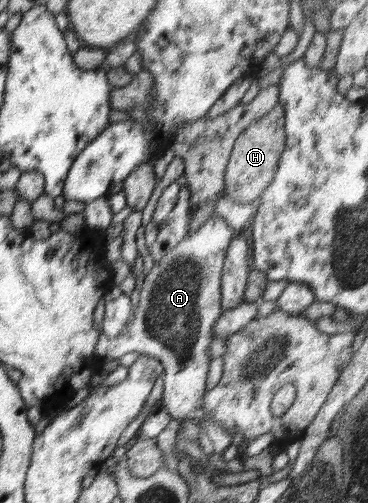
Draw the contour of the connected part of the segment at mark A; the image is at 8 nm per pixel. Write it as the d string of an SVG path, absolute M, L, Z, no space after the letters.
M215 213L197 231L187 233L170 253L164 255L159 263L153 264L151 271L145 276L143 286L136 291L135 313L126 330L114 339L101 336L95 348L96 355L100 355L107 362L131 352L158 359L164 367L162 402L169 412L170 419L179 419L183 422L197 421L197 425L201 427L199 447L207 455L219 453L221 457L230 446L232 435L226 432L226 429L220 428L200 407L206 392L205 381L211 361L208 351L212 340L211 328L223 312L220 304L222 267L227 248L235 233L236 231Z

